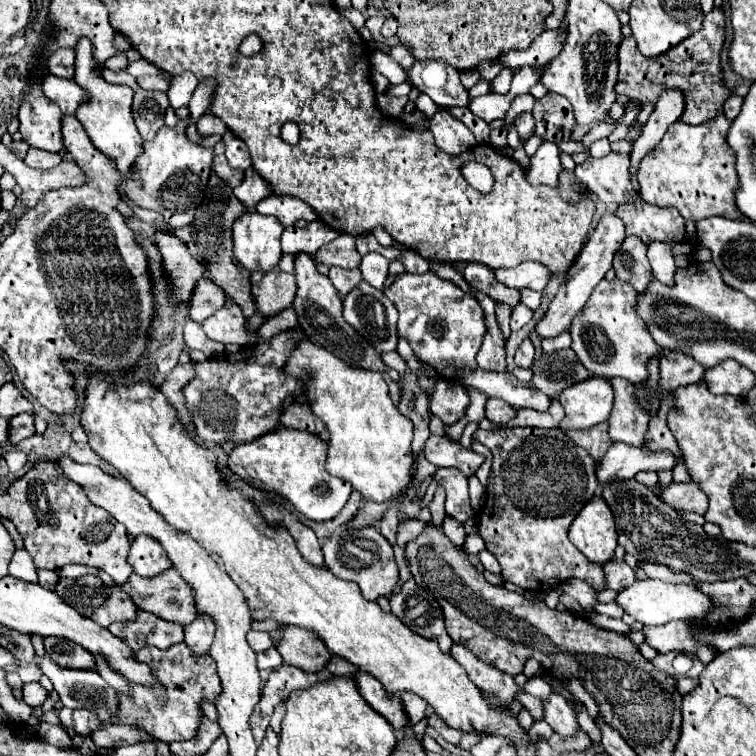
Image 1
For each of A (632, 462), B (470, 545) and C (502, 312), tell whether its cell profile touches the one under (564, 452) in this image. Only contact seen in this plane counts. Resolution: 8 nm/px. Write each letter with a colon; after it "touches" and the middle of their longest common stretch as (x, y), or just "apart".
A: touches (596, 475)
B: touches (482, 539)
C: apart

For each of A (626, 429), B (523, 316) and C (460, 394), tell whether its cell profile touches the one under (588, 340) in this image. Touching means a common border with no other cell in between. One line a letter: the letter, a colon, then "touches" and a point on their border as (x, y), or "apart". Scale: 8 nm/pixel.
A: touches (624, 379)
B: apart
C: apart

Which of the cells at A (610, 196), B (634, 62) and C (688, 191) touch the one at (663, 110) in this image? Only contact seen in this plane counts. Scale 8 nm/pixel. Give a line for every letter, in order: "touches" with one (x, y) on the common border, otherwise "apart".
A: touches (629, 166)
B: touches (682, 95)
C: touches (656, 146)

